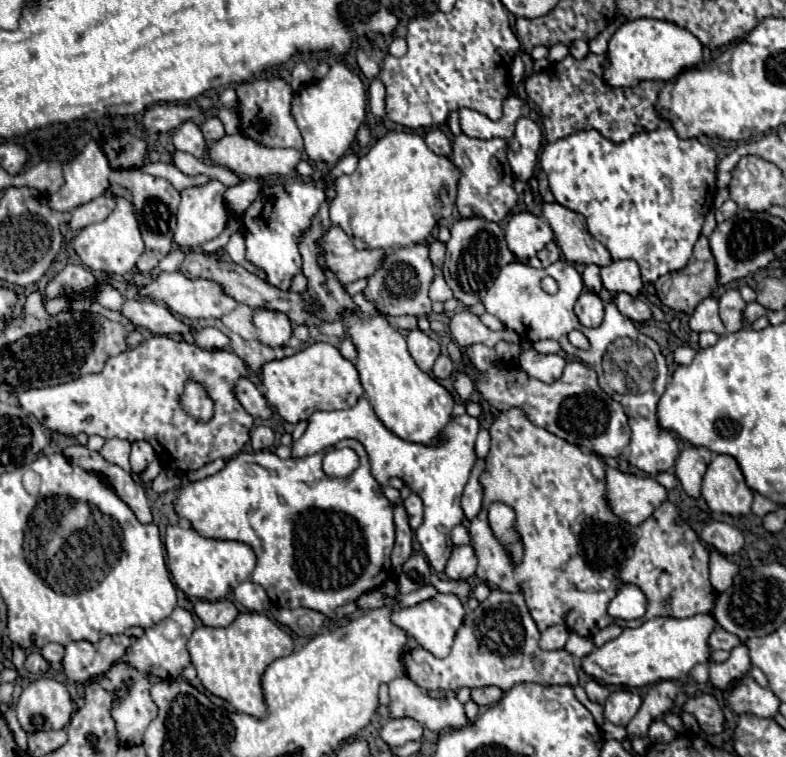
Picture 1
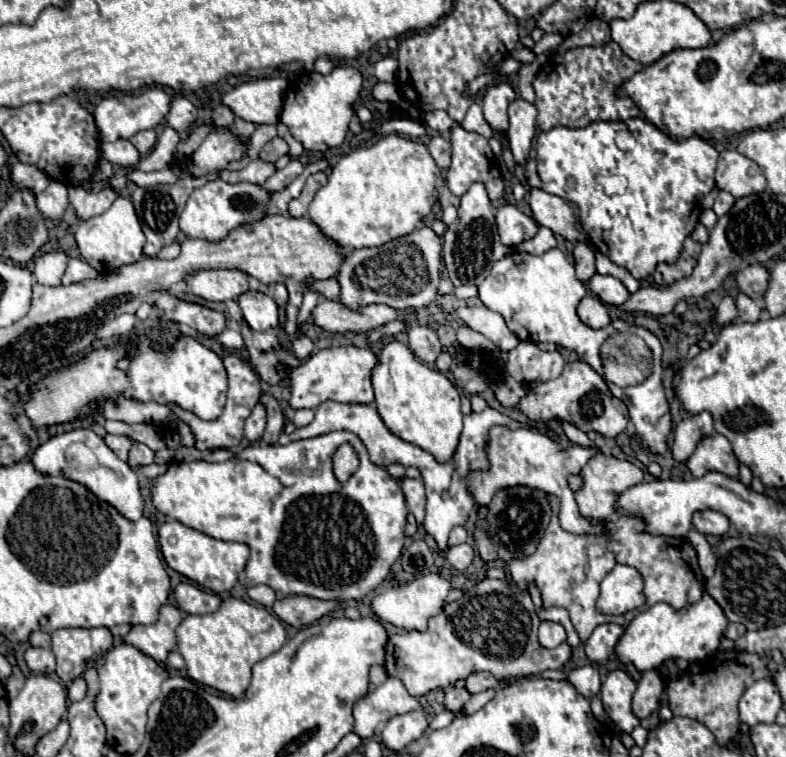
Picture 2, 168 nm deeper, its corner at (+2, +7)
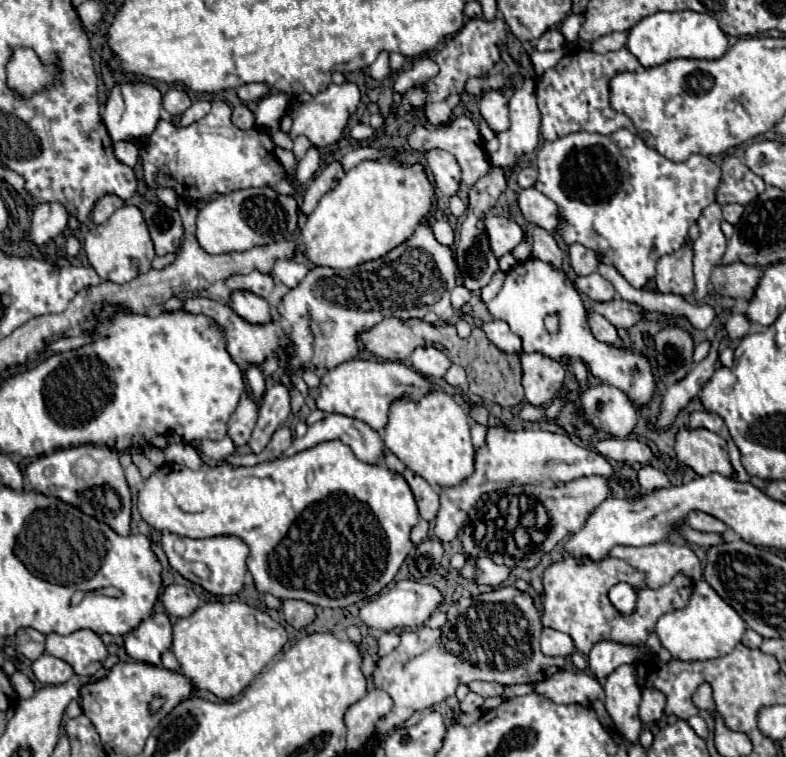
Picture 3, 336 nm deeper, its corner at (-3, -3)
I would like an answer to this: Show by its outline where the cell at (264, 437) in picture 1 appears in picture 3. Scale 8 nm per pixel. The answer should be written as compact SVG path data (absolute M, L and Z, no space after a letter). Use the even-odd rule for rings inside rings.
M275 383L267 389L263 401L259 403L259 421L249 439L249 447L253 453L263 451L273 433L287 421L291 413L291 387L293 383Z

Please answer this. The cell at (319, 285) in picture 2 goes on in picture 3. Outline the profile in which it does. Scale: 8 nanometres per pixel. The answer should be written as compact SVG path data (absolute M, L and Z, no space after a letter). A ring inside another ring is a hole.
M277 259L273 263L273 277L285 283L289 289L297 287L299 281L307 275L309 267L299 259Z

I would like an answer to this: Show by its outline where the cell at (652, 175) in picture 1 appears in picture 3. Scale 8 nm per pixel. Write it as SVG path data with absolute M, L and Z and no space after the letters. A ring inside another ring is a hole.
M619 129L611 135L577 131L545 143L537 153L537 167L539 179L535 187L559 207L561 225L557 227L557 235L561 235L567 245L581 243L599 253L599 261L613 265L637 289L655 277L655 265L663 255L683 247L689 227L699 219L701 211L715 201L715 189L721 179L721 167L709 157L691 155L683 163L673 163L627 129Z

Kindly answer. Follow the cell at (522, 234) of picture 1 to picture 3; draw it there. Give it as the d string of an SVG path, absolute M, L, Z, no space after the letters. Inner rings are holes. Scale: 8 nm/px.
M489 213L489 215L485 215L483 225L485 225L489 247L497 257L511 253L525 239L521 227L511 219L497 217L497 215Z

